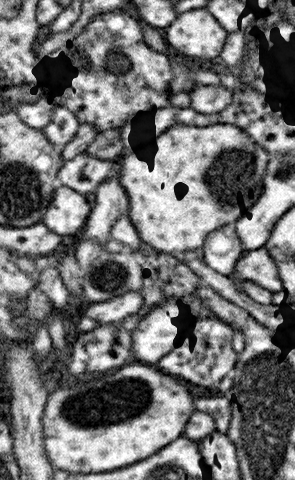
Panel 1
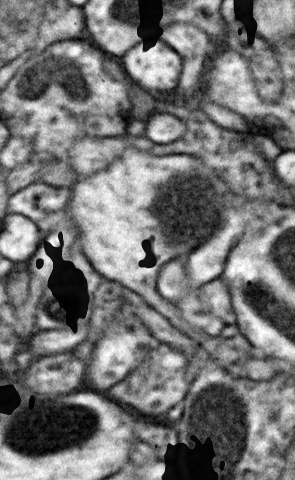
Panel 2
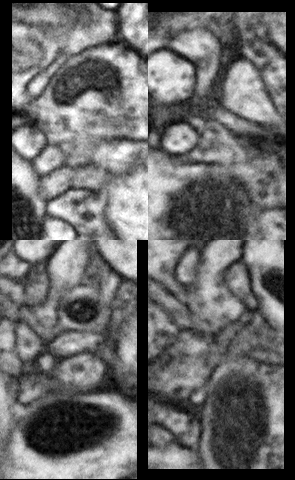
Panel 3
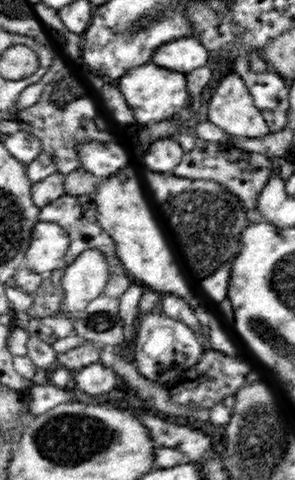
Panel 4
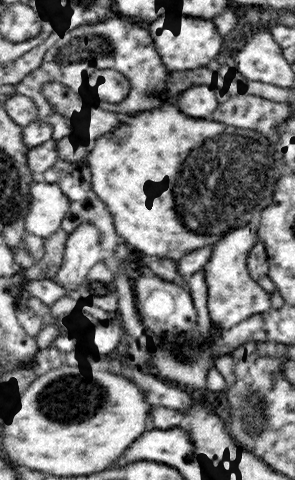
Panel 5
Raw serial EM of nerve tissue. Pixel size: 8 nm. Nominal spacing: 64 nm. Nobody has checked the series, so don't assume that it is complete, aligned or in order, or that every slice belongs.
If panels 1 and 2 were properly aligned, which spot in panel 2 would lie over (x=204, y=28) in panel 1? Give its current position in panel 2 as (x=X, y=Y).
(x=162, y=58)

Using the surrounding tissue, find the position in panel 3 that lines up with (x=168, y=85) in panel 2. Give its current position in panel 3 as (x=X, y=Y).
(x=183, y=96)

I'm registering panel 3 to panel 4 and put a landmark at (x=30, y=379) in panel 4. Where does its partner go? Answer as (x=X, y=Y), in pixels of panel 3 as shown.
(x=18, y=367)

